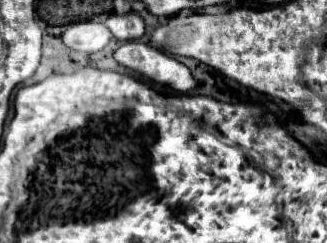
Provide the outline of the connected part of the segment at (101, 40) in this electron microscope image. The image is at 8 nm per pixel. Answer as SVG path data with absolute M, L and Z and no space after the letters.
M84 20L70 24L62 34L62 40L72 50L92 54L102 50L112 40L112 36L100 20Z

